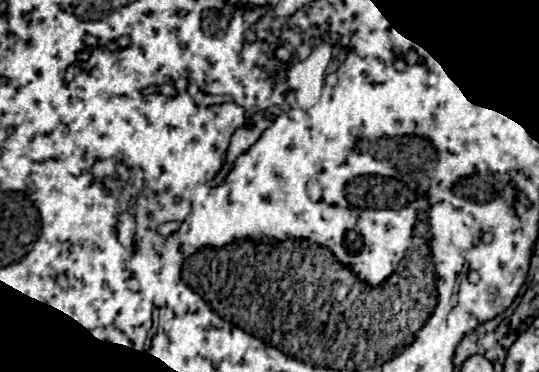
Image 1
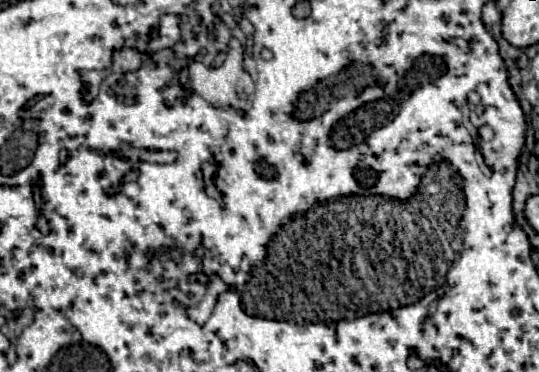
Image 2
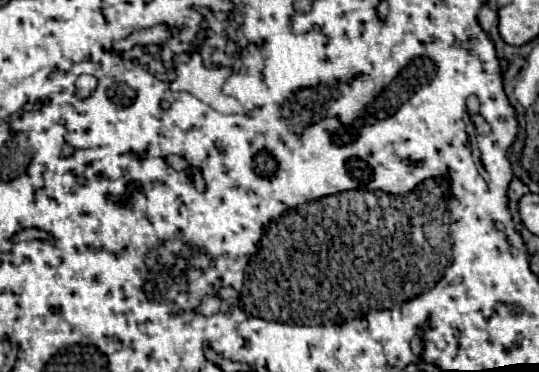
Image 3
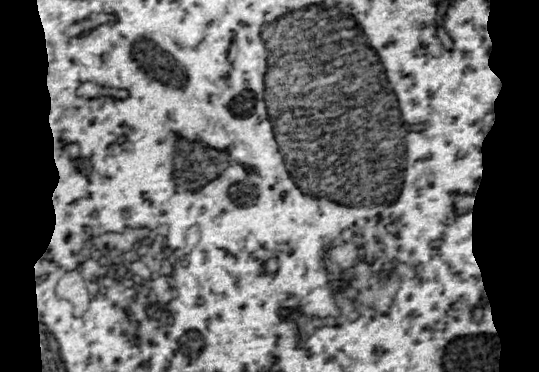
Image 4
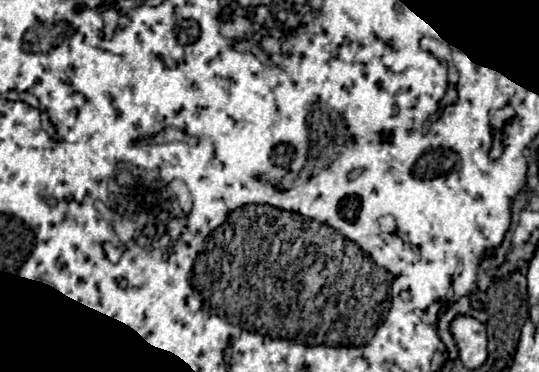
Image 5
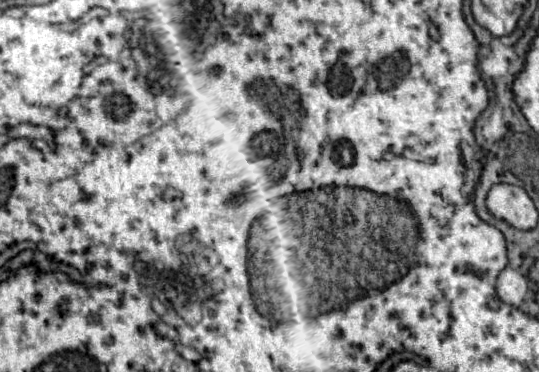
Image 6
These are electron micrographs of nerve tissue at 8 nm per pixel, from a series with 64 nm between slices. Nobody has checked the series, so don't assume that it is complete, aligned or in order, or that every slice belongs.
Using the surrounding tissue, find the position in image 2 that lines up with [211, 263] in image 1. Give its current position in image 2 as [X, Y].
[269, 283]

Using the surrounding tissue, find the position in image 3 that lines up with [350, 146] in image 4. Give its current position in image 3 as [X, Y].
[303, 269]

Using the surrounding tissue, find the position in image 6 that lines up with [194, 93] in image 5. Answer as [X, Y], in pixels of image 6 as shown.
[158, 151]

